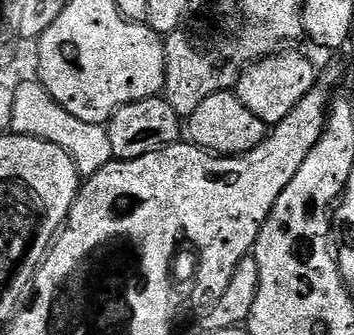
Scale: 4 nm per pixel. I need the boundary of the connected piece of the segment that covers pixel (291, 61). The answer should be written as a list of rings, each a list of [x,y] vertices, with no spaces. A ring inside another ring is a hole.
[[[277,51],[263,57],[261,61],[254,62],[249,69],[244,70],[234,90],[236,97],[242,99],[242,104],[254,111],[254,115],[258,115],[258,119],[262,119],[268,127],[275,127],[282,119],[286,119],[286,115],[290,115],[290,111],[294,111],[294,107],[302,103],[305,95],[318,84],[318,69],[316,73],[316,65],[310,58],[303,57],[300,53],[284,52],[288,51]]]

